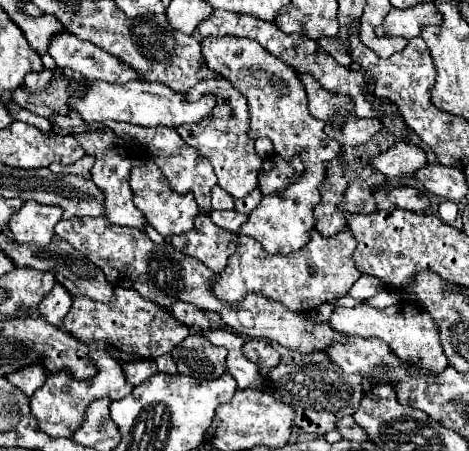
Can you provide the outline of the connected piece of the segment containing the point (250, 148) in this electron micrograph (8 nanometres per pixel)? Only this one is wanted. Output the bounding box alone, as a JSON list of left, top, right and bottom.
[176,77,262,199]

